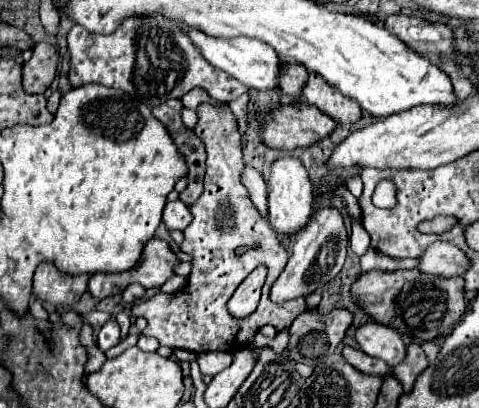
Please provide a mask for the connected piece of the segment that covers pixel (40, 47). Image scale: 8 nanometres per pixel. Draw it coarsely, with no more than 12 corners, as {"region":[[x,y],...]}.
{"region":[[39,42],[23,64],[25,90],[43,94],[57,74],[57,48]]}

